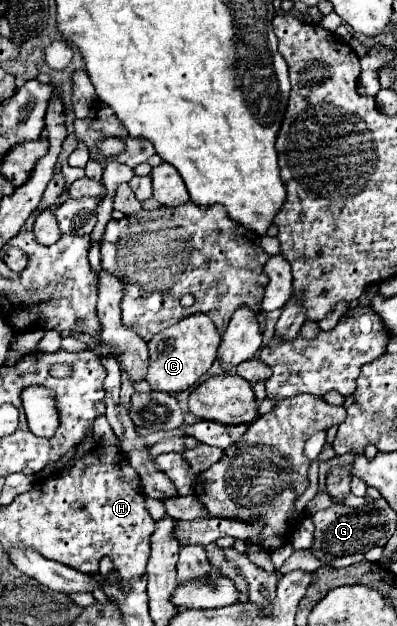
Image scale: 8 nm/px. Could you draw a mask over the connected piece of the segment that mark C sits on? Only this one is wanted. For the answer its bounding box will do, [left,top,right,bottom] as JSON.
[146,314,220,394]

